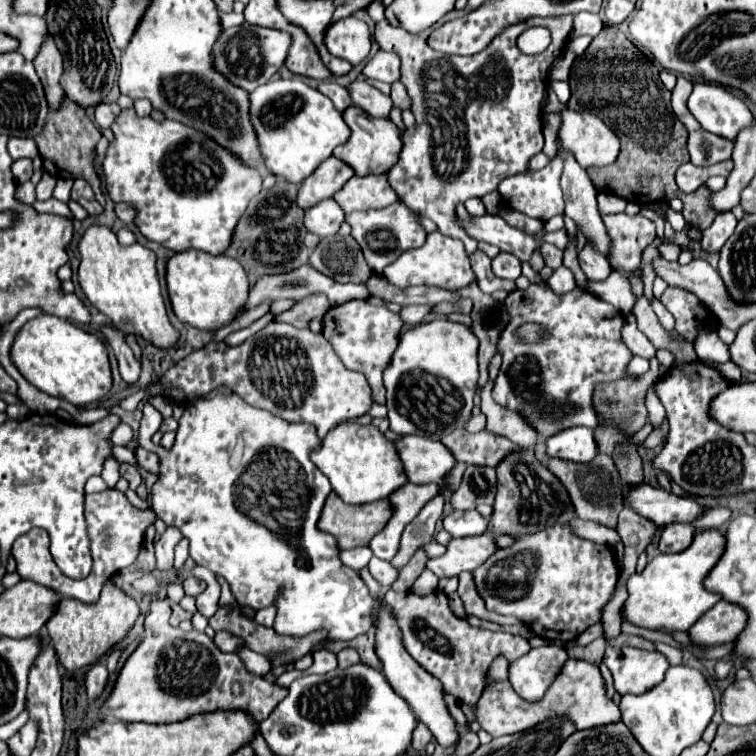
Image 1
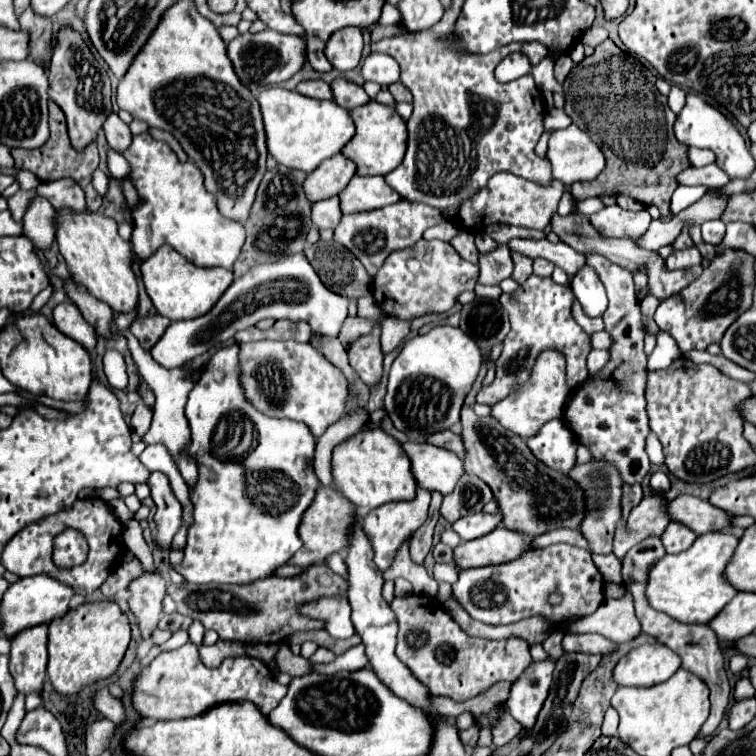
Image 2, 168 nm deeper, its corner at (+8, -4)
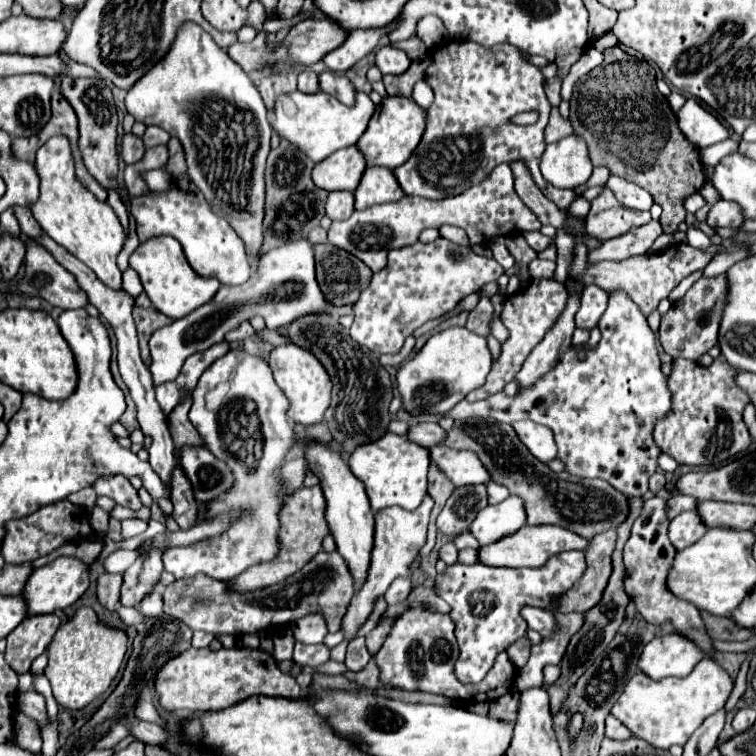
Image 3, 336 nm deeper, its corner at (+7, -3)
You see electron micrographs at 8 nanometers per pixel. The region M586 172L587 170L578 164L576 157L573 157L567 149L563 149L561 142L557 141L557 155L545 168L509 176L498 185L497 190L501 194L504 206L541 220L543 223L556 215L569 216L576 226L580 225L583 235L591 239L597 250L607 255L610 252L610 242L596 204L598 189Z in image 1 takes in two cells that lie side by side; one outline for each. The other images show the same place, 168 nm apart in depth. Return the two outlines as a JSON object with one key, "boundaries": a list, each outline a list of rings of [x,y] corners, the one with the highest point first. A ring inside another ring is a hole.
{"boundaries":[[[[557,141],[557,155],[563,158],[563,174],[561,174],[559,181],[565,202],[563,214],[574,220],[576,226],[580,225],[583,235],[587,239],[591,239],[599,252],[607,255],[610,252],[610,242],[604,221],[602,221],[598,205],[596,204],[598,189],[593,185],[592,179],[586,173],[587,170],[578,164],[573,154],[561,147],[560,141]]],[[[556,155],[545,168],[535,171],[524,171],[505,178],[498,185],[498,192],[501,194],[504,206],[511,207],[531,218],[536,218],[546,223],[556,215],[563,215],[565,202],[559,184],[560,176],[563,174],[563,158]]]]}

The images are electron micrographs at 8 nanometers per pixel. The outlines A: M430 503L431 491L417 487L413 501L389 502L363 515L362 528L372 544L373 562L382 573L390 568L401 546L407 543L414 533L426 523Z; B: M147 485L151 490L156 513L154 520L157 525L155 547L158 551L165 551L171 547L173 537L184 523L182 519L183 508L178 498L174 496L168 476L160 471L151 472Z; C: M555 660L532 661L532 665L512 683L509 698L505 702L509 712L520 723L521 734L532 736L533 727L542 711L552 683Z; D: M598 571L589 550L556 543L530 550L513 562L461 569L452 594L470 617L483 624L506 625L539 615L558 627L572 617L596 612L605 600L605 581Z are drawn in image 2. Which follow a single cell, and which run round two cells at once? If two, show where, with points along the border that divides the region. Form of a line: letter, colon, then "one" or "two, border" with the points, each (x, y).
A: one
B: one
C: one
D: one

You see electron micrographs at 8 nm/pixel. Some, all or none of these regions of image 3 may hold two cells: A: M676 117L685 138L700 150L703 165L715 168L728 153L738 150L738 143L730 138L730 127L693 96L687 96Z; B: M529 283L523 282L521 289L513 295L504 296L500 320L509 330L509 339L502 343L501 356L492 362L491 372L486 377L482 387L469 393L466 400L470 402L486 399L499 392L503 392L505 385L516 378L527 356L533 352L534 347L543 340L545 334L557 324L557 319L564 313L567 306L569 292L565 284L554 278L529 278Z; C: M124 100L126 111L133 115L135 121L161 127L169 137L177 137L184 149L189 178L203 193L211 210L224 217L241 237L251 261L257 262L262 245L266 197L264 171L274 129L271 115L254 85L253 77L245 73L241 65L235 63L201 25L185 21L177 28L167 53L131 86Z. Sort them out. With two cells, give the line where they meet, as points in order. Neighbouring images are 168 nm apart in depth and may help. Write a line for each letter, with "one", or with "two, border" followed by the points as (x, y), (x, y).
A: two, border (729, 138), (714, 142), (699, 149)
B: one
C: one

